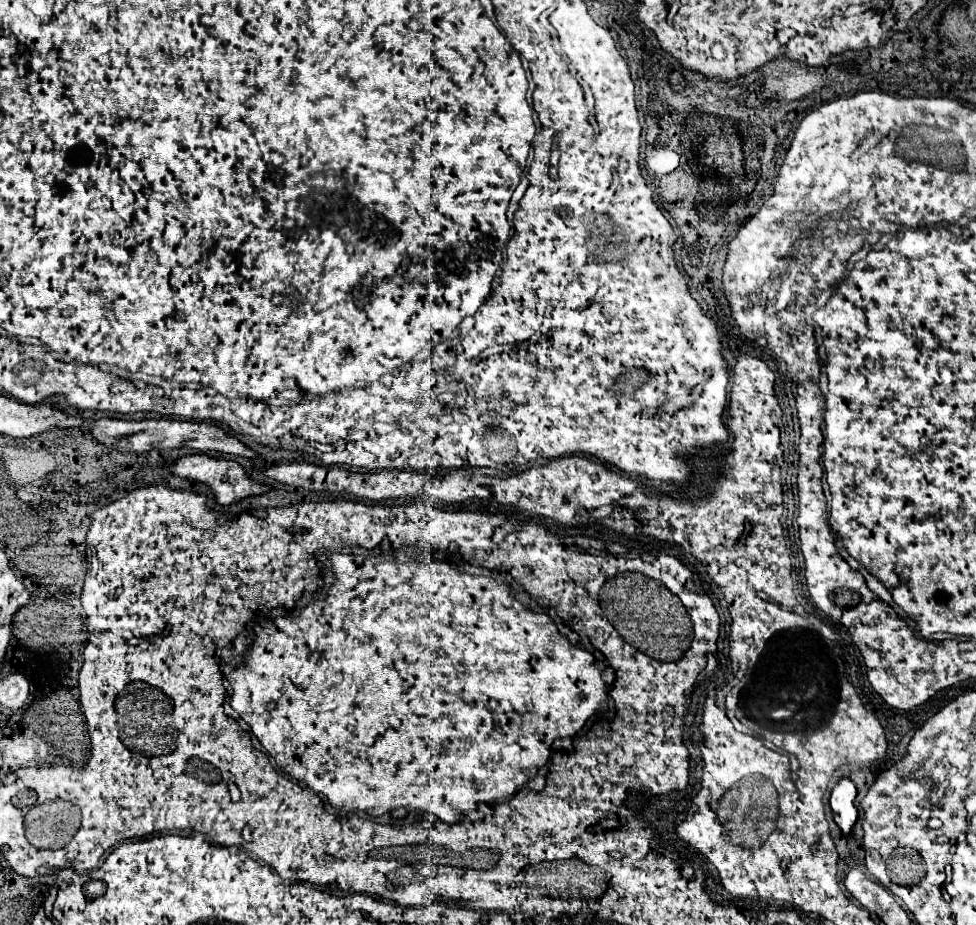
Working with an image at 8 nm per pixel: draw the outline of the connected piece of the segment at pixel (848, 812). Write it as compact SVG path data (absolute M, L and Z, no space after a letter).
M841 779L831 793L831 799L829 799L831 809L833 809L833 819L839 825L843 835L853 833L853 827L855 827L857 817L859 817L859 811L855 807L855 797L857 797L857 789L855 789L853 781Z

